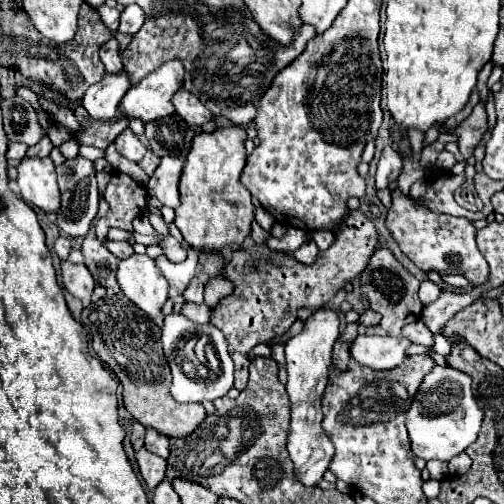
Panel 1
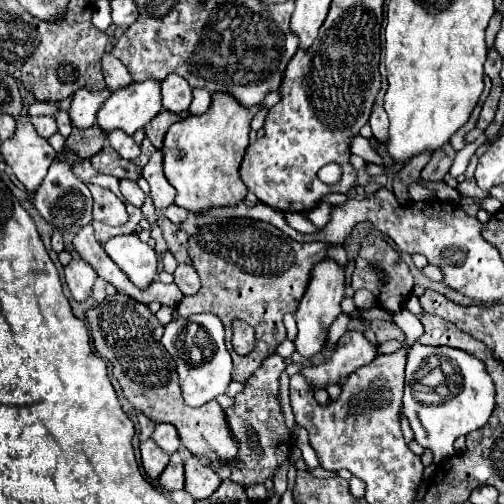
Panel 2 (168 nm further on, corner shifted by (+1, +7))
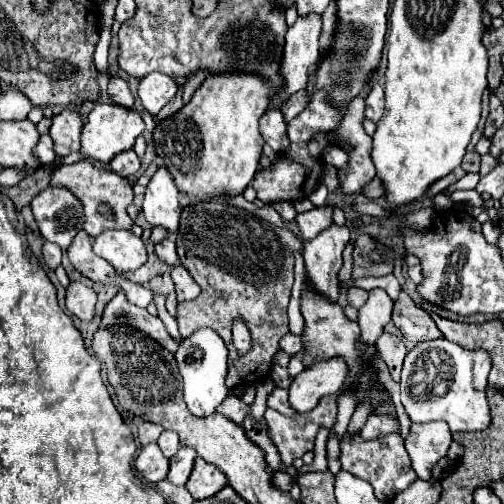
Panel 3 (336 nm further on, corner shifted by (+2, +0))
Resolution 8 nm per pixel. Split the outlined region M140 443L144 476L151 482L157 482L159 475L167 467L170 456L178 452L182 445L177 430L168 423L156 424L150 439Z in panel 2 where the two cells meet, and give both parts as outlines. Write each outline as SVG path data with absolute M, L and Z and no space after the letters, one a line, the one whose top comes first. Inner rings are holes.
M168 423L156 424L153 432L150 436L150 440L153 440L157 446L160 446L161 450L168 454L169 457L178 452L182 442L178 436L175 426Z
M147 439L146 442L140 443L141 465L144 469L144 476L151 482L157 482L159 475L167 467L170 457L153 440Z

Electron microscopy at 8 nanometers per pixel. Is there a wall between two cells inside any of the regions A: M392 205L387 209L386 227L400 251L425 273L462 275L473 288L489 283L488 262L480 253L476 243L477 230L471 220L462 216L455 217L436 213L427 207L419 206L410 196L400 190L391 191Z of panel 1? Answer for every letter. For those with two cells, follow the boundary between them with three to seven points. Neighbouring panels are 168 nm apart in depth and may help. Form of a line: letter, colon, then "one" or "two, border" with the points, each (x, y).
A: one

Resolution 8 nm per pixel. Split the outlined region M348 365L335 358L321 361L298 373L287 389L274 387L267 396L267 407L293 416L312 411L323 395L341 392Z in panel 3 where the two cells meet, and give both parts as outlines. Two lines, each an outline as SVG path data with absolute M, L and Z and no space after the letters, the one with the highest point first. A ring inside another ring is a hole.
M339 358L315 363L292 379L288 387L289 407L296 414L312 411L323 395L341 392L347 373L347 363Z
M274 387L272 392L267 396L267 407L279 411L283 415L297 415L291 407L289 407L288 390L282 387Z

